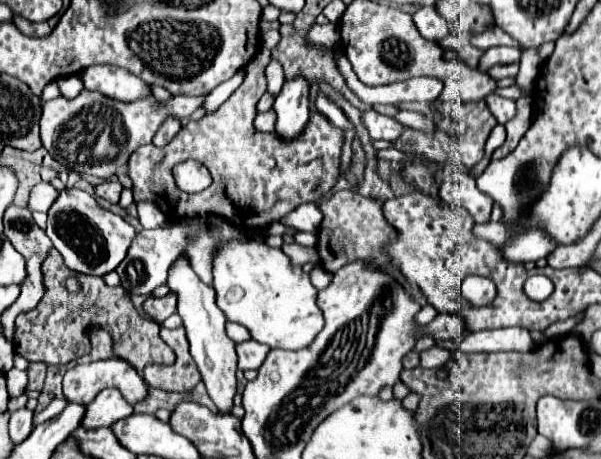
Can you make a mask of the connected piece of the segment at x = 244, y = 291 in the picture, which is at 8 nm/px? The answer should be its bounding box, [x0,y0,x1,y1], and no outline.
[213,239,323,349]

